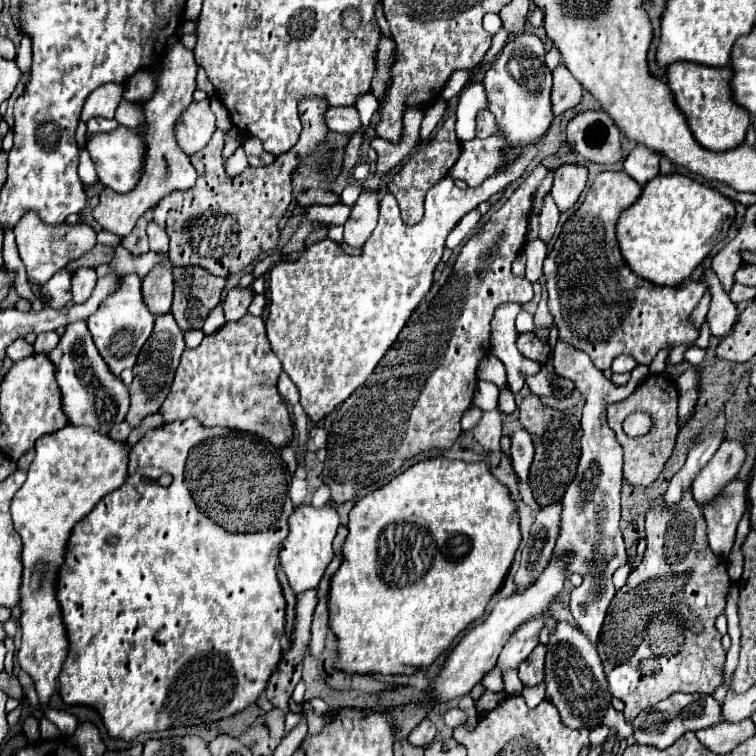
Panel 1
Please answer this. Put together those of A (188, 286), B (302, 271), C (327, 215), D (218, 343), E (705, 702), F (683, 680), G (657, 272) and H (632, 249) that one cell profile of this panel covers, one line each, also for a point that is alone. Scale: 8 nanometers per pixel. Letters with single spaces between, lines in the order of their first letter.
A
B
C
D
E
F
G H

